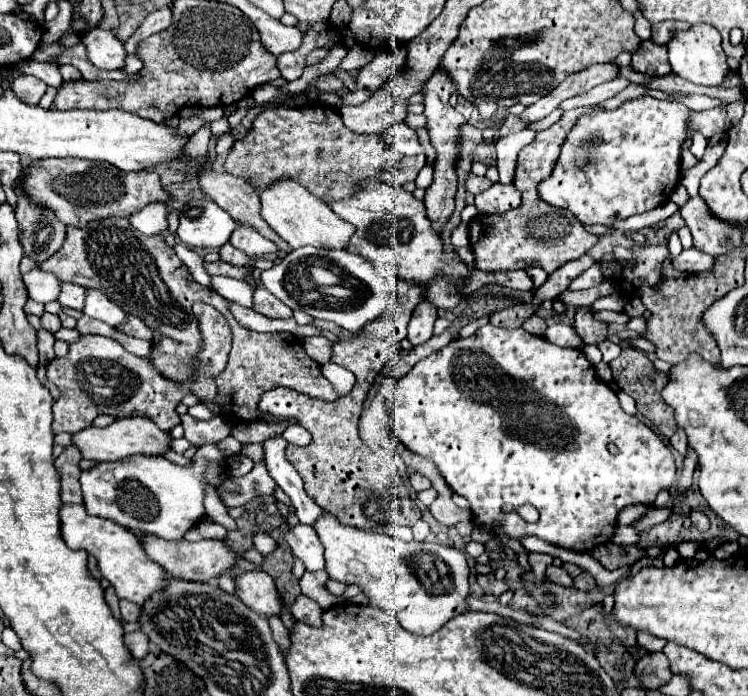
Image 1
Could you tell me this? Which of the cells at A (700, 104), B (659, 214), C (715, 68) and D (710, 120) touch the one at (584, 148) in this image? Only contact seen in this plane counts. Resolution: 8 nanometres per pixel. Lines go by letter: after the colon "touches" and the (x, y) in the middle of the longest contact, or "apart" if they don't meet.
A: touches (682, 104)
B: touches (640, 212)
C: apart
D: touches (686, 130)

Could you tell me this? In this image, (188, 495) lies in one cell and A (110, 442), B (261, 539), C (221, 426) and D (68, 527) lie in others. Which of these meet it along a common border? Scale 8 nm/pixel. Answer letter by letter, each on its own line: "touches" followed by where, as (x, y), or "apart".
A: touches (131, 457)
B: apart
C: touches (206, 444)
D: touches (107, 518)

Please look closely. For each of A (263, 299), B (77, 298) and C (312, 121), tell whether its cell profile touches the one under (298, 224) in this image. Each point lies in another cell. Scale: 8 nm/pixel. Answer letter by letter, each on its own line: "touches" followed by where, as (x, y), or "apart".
A: apart
B: apart
C: touches (301, 186)

